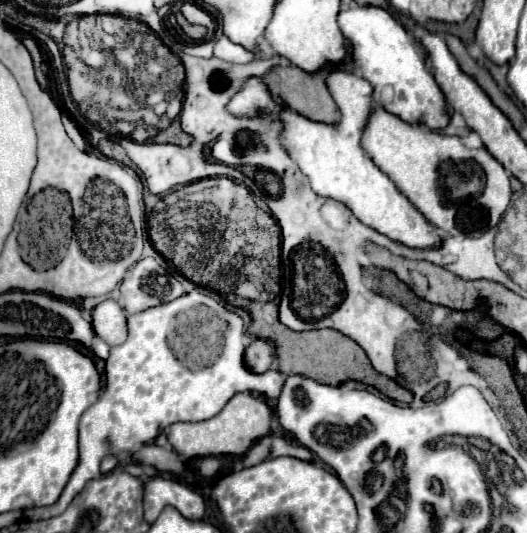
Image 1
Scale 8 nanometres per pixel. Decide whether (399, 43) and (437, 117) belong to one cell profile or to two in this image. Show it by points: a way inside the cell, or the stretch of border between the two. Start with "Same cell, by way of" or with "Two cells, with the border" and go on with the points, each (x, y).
Same cell, by way of (437, 106)

